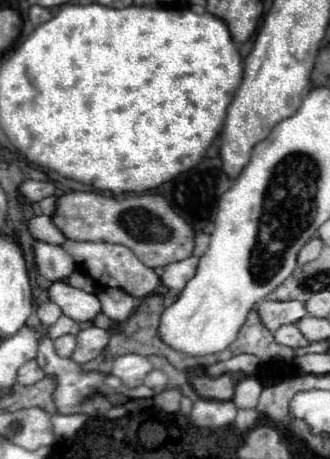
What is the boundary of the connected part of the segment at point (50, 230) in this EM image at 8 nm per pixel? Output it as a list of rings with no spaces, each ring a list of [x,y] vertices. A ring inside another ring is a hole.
[[[46,215],[34,217],[34,219],[30,221],[30,233],[32,233],[38,241],[44,241],[44,243],[62,245],[62,243],[66,241],[66,237],[60,233],[60,229],[56,229],[56,225],[52,223],[52,219],[46,217]]]

